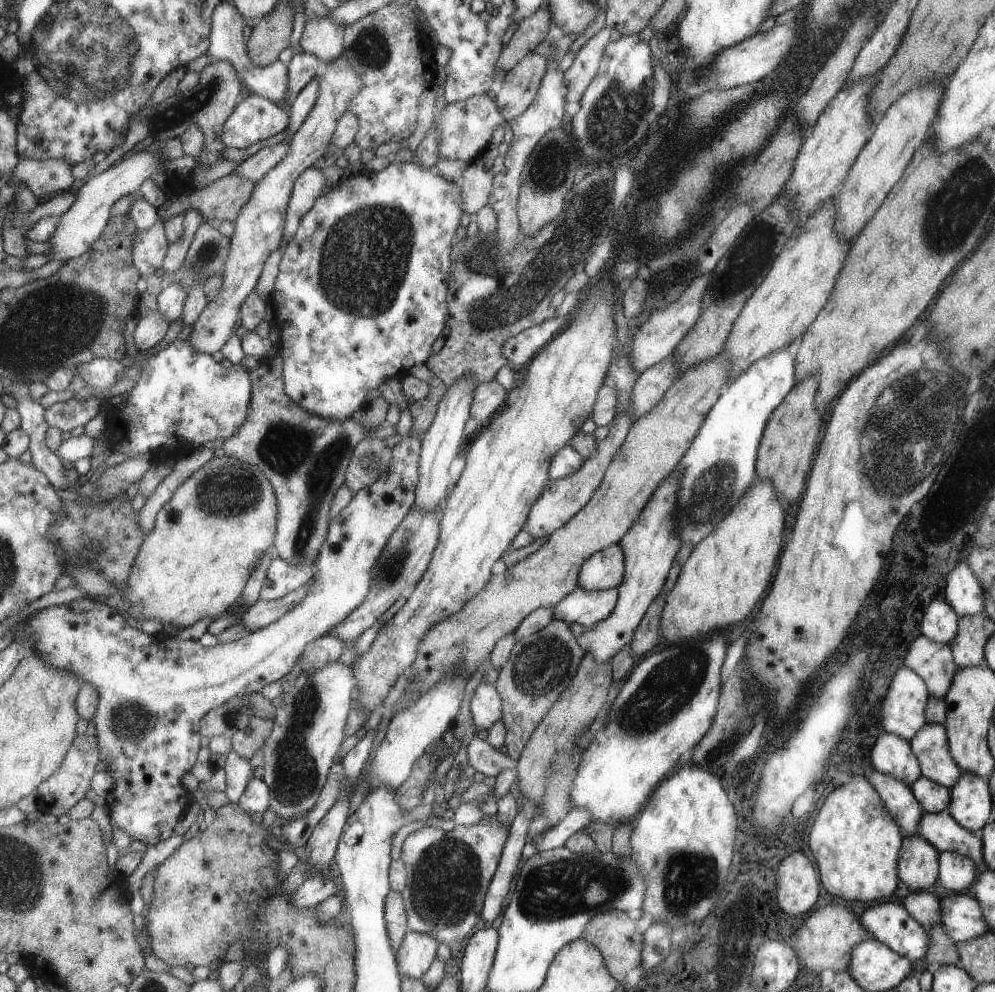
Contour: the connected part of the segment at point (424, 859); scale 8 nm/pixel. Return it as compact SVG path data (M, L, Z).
M496 813L486 815L476 826L456 825L449 832L437 826L427 826L408 834L403 842L400 860L407 870L407 884L401 892L405 894L406 910L409 911L409 927L412 932L430 934L436 942L446 944L452 956L462 950L462 944L470 936L472 928L480 920L480 910L484 908L485 894L489 890L490 881L496 876L509 838L511 826L502 826Z

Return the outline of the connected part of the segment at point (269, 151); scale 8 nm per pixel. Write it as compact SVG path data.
M282 141L274 146L266 146L266 148L261 148L256 154L251 155L241 164L238 164L238 168L232 170L231 174L240 178L246 178L246 180L250 180L250 182L256 184L288 152L290 152L289 141Z

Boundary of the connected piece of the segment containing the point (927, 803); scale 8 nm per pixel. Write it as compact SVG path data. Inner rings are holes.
M924 775L917 778L911 785L916 800L922 805L925 812L937 813L948 810L950 804L950 789L944 788L941 783L934 782Z

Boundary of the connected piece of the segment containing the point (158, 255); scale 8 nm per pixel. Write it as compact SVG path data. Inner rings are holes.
M158 221L148 230L134 234L134 266L142 276L154 274L162 268L166 253L169 250L169 239L166 238L165 221Z

